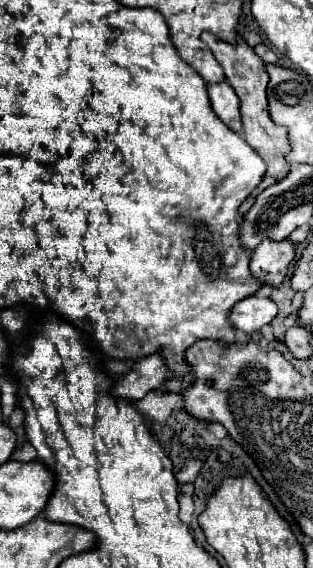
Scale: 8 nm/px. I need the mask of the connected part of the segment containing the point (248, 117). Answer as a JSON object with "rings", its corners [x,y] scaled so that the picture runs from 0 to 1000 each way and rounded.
{"rings":[[[652,56],[639,67],[658,74],[658,81],[690,99],[690,106],[703,109],[703,116],[716,120],[716,130],[722,130],[728,148],[748,155],[748,162],[767,173],[767,201],[773,201],[773,222],[780,222],[780,229],[773,229],[780,246],[850,285],[850,306],[843,306],[837,320],[850,317],[850,327],[863,327],[869,320],[907,313],[914,303],[920,303],[920,289],[907,285],[907,271],[927,264],[927,254],[920,254],[920,229],[907,222],[882,222],[863,211],[863,204],[856,204],[856,180],[850,180],[856,127],[850,127],[850,116],[818,99],[812,85],[780,74],[773,63],[760,63],[748,77],[716,74],[716,70],[690,67],[671,56]]]}

